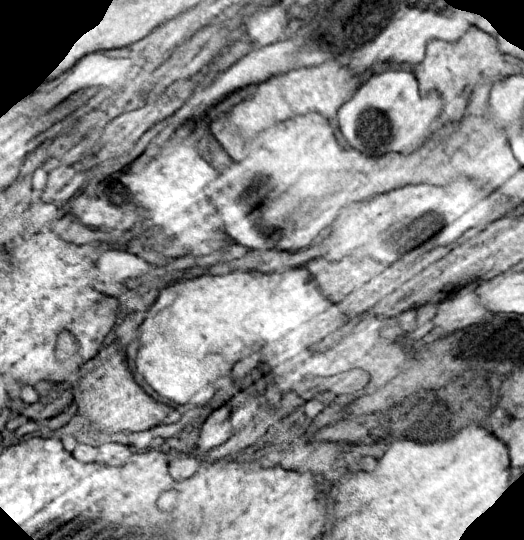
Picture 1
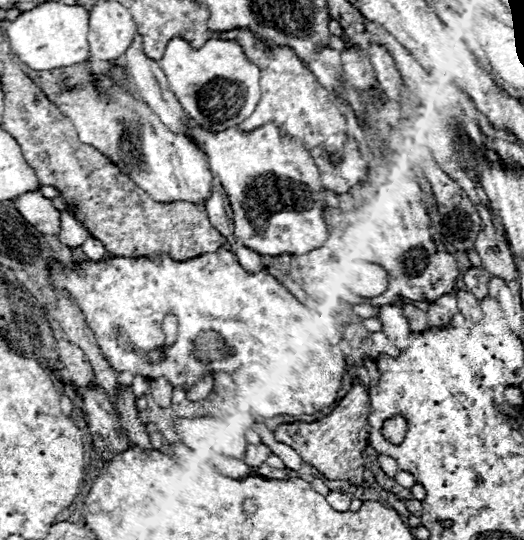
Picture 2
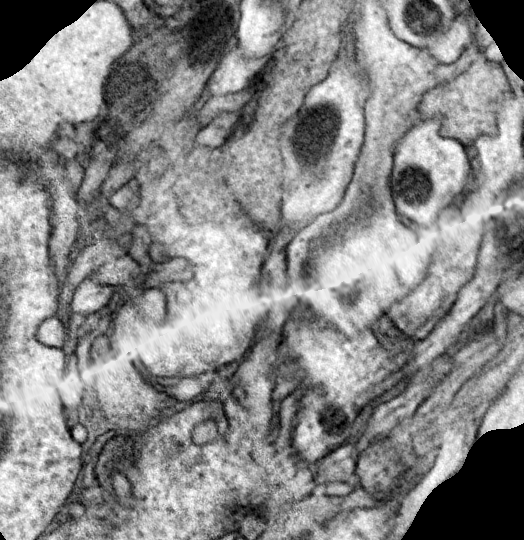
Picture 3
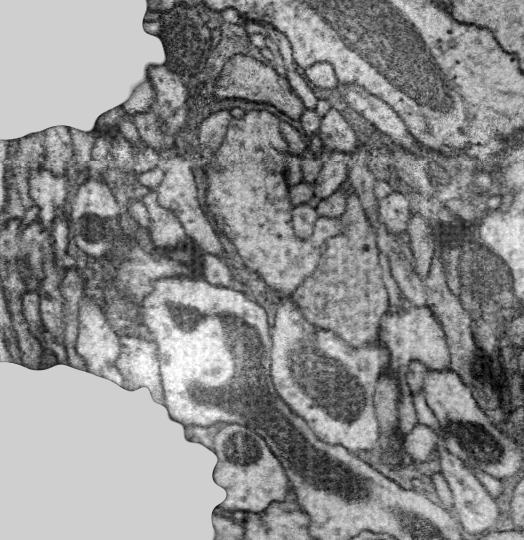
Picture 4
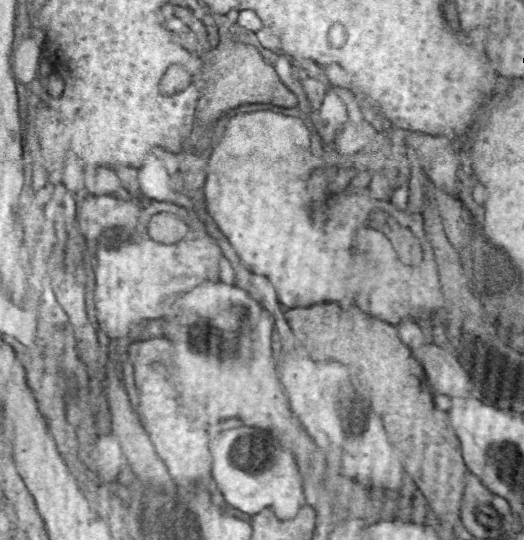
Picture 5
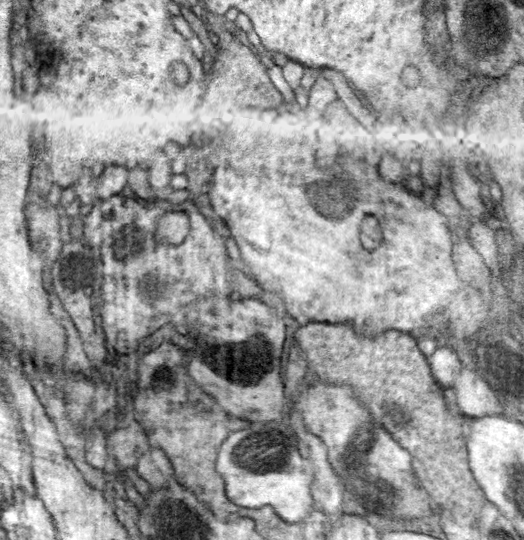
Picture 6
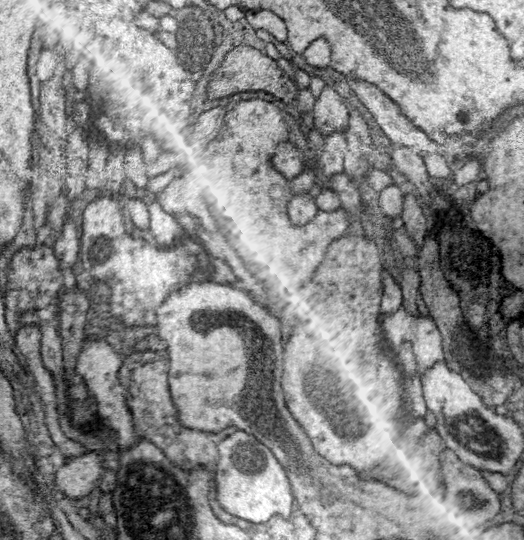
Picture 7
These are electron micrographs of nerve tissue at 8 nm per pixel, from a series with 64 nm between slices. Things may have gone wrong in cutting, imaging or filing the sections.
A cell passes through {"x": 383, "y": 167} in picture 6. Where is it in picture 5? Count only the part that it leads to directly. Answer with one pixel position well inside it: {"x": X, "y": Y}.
{"x": 379, "y": 189}

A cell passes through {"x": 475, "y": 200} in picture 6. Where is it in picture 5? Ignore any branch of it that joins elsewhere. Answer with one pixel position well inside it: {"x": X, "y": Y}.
{"x": 438, "y": 156}

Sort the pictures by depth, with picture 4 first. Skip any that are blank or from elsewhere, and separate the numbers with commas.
4, 7, 3, 1, 5, 2, 6

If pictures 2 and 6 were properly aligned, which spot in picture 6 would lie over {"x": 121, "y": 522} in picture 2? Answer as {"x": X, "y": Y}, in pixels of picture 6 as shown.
{"x": 440, "y": 66}

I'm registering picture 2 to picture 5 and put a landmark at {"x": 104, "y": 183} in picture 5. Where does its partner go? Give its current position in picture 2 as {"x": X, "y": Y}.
{"x": 441, "y": 309}

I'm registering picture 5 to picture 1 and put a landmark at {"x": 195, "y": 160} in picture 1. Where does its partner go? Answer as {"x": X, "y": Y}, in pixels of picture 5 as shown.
{"x": 137, "y": 312}

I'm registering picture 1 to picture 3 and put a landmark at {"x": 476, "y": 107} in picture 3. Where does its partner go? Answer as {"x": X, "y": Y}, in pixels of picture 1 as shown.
{"x": 449, "y": 59}

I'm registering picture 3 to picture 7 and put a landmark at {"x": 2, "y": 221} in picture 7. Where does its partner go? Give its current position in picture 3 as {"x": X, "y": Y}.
{"x": 363, "y": 529}

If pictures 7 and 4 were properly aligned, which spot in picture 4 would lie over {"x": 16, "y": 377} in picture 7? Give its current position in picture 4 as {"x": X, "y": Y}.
{"x": 22, "y": 355}

